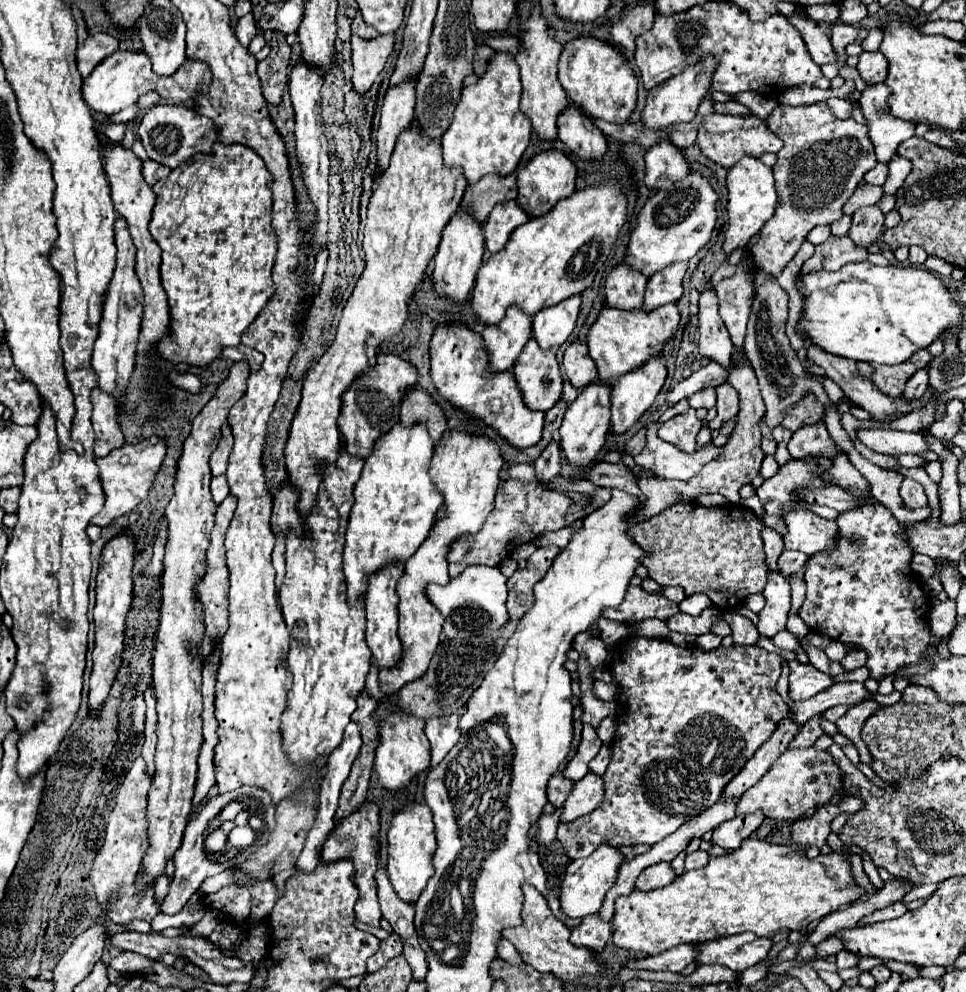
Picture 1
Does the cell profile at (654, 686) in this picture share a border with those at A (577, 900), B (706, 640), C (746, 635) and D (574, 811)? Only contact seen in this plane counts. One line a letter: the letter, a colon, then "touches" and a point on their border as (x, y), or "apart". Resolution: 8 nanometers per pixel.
A: touches (594, 850)
B: touches (706, 650)
C: touches (744, 644)
D: touches (593, 809)

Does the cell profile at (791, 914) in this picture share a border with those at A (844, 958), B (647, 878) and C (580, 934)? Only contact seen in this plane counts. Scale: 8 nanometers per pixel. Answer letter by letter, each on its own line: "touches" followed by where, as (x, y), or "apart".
A: apart
B: touches (656, 888)
C: touches (611, 930)

